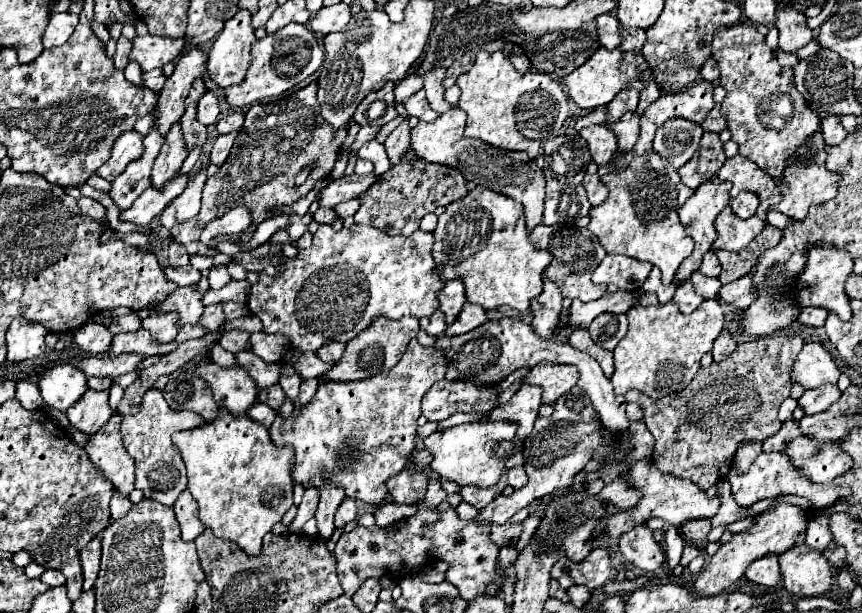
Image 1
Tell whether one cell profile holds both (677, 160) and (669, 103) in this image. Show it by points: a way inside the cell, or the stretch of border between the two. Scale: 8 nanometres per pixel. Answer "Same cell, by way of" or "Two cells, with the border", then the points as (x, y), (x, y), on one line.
Two cells, with the border (652, 150), (656, 132), (663, 126), (663, 123), (666, 123), (669, 119), (681, 118), (686, 119), (687, 121), (692, 121), (693, 123), (701, 124)

